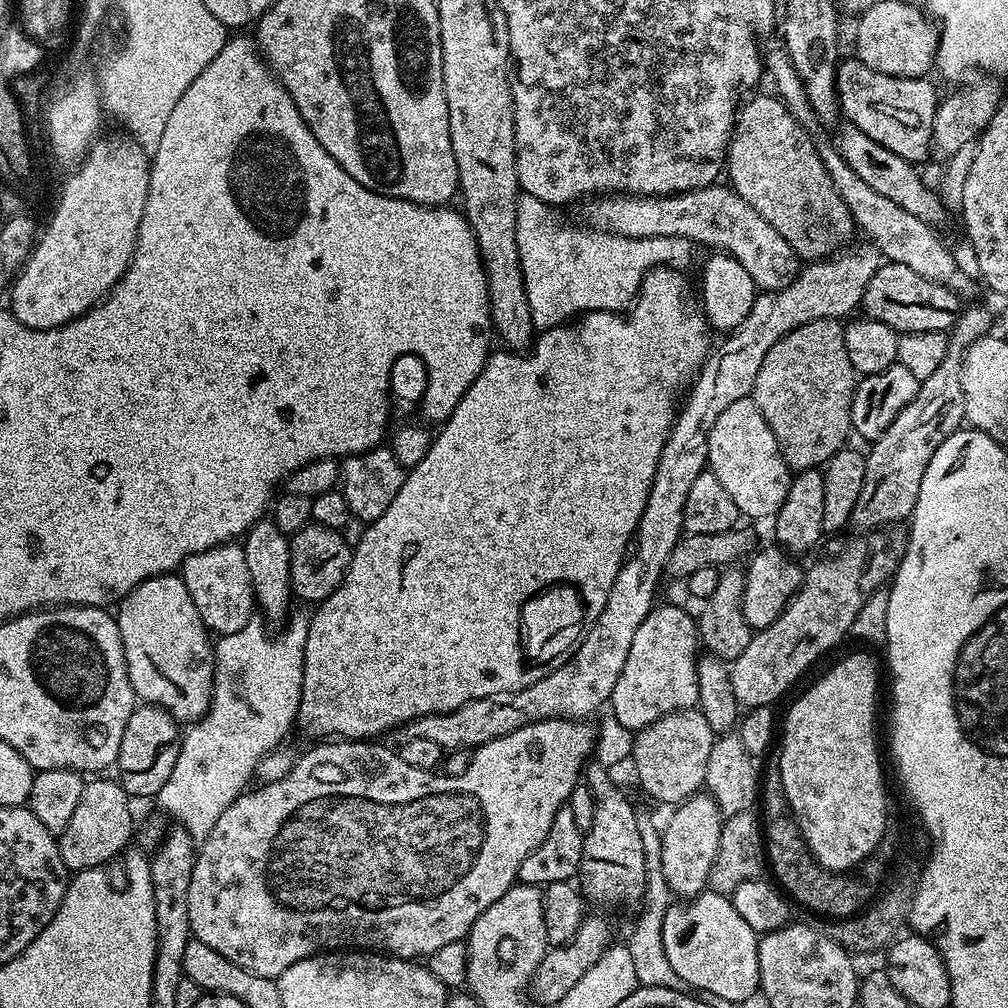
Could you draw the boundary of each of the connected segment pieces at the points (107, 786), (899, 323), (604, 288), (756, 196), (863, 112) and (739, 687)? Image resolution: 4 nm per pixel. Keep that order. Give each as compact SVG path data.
M92 778L85 783L82 798L78 798L78 806L70 818L70 826L58 836L62 862L72 874L85 872L87 868L104 868L107 860L116 855L117 859L129 847L128 839L132 836L130 797L115 779L100 779L104 778Z
M881 263L870 278L862 301L862 312L869 320L886 322L895 332L948 332L962 311L961 297L938 282L928 281L910 270L909 266Z
M521 194L516 199L518 258L524 275L526 302L530 302L530 318L537 330L556 328L587 311L622 312L629 309L639 295L640 284L649 269L659 266L687 269L690 254L694 251L694 246L688 239L677 236L636 239L600 229L579 228L576 224L566 224L556 212L559 211L527 194Z
M775 95L752 96L739 105L726 153L726 180L733 192L750 202L804 262L819 262L853 239L857 225L839 197L814 142Z
M858 58L851 59L841 59L836 67L836 93L843 119L874 138L878 146L886 146L886 150L894 150L902 158L913 162L929 159L938 107L935 86L928 78L891 76L866 66Z
M868 530L863 534L856 534L860 536L848 536L841 542L841 544L833 546L832 556L826 557L825 560L818 561L812 569L807 569L807 571L804 572L804 581L800 583L800 588L797 590L796 595L793 596L792 599L789 600L787 606L784 607L783 614L781 614L780 617L770 626L759 629L759 631L753 635L750 646L746 646L746 650L742 650L742 654L738 654L738 658L731 661L728 677L730 678L730 682L734 688L734 698L738 703L740 703L740 705L742 705L745 709L767 708L775 705L775 700L778 699L779 696L782 695L783 692L786 691L787 688L790 687L791 684L794 683L795 680L798 679L799 676L802 675L816 659L819 658L819 656L826 655L827 652L830 651L844 635L846 637L849 635L849 632L852 629L852 623L854 622L856 616L858 616L858 612L861 610L863 604L867 602L867 599L870 598L875 590L883 589L886 581L893 575L893 573L895 573L896 565L898 563L898 548L895 548L895 546L892 545L892 540L886 533L887 531L884 530Z

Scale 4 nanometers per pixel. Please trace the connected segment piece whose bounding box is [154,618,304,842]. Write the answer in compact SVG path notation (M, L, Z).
M253 618L234 634L226 634L215 641L216 661L214 662L214 682L212 701L208 713L195 721L183 733L178 750L178 762L166 778L166 786L156 793L154 800L170 815L176 816L175 823L190 834L193 842L210 838L210 830L222 818L226 806L230 806L253 783L258 762L267 752L281 747L288 731L296 724L298 706L302 698L302 674L304 673L303 643L283 644L276 636L271 636L259 619Z

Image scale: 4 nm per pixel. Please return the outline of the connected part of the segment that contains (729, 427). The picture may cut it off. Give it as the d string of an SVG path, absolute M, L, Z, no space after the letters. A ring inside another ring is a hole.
M750 398L726 406L718 422L714 422L714 430L710 430L708 435L708 468L716 475L718 482L722 482L726 494L734 498L734 506L744 518L747 516L775 517L782 502L786 502L786 494L792 484L793 473L788 463L782 458L780 447L774 438L774 430L770 430L766 418L762 418L758 406Z

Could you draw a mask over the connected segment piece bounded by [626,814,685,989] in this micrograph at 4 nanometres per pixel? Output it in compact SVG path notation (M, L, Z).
M646 814L638 815L638 834L642 834L642 854L646 862L646 886L640 914L636 918L636 925L626 939L634 962L637 982L646 988L678 988L685 987L682 978L674 974L674 966L666 958L666 946L662 946L662 922L666 922L666 910L674 902L674 897L666 878L662 874L662 832Z

